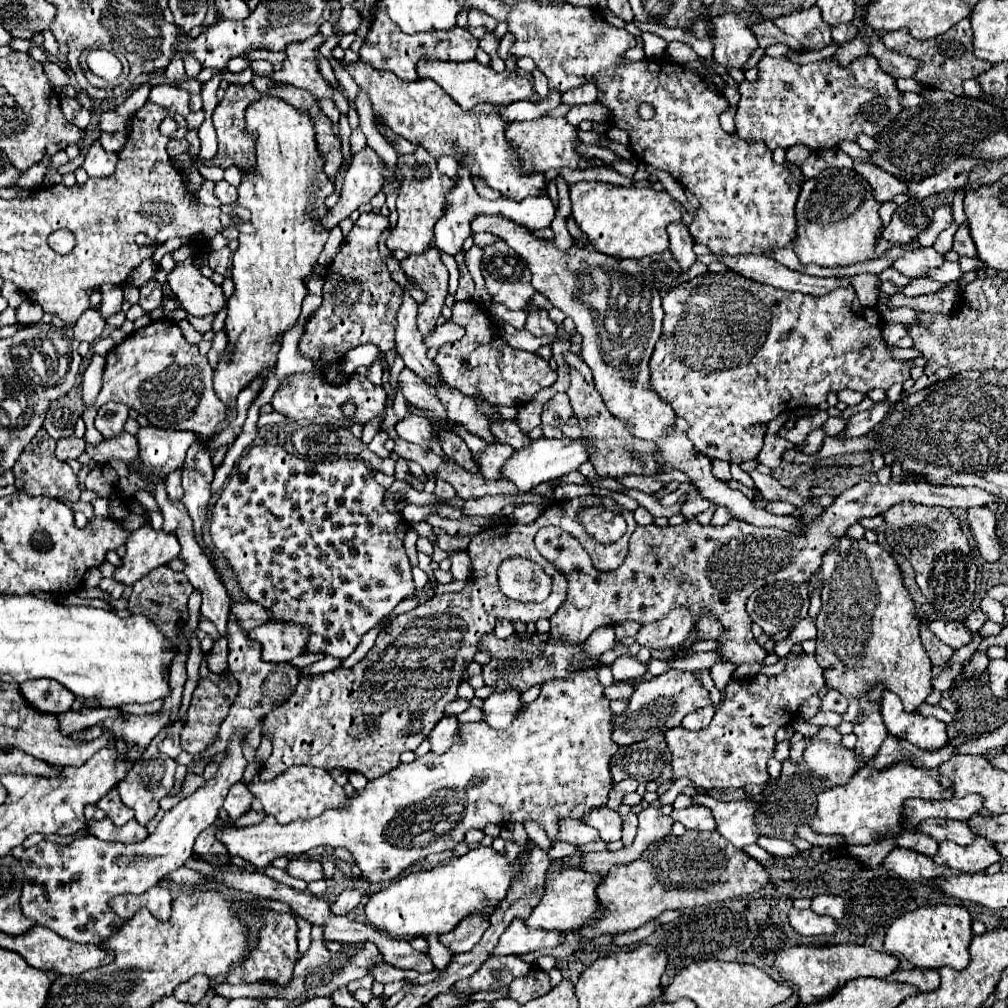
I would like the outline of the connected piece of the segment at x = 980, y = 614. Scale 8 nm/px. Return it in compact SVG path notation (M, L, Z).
M974 609L974 611L968 615L966 625L968 625L968 629L970 629L970 631L978 631L986 621L988 621L986 613L984 613L982 609Z

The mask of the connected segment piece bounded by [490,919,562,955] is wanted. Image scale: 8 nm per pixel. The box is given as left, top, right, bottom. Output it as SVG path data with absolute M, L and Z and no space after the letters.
M514 919L490 955L524 955L542 947L556 947L560 941L560 931L528 929L522 919Z

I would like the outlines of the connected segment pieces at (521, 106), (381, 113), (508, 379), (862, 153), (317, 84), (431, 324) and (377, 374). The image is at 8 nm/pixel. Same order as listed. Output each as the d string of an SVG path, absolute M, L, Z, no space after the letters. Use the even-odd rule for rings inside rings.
M550 91L550 97L548 99L542 99L540 103L530 103L530 101L516 101L512 105L506 105L506 107L500 107L500 115L510 119L510 121L522 121L522 119L536 119L536 117L542 117L548 109L554 109L558 107L562 101L560 101L562 93L558 91Z
M356 61L352 65L346 65L346 69L356 79L358 87L364 89L370 95L374 113L396 135L400 135L400 137L416 143L416 145L422 145L434 159L440 159L442 155L454 157L454 147L460 147L464 151L464 157L462 157L464 165L468 165L474 175L480 175L502 197L508 197L508 199L514 199L514 201L522 201L526 197L538 197L546 189L548 181L546 181L544 173L526 173L522 169L518 151L506 141L506 125L510 121L502 121L502 117L498 117L498 105L482 103L482 105L476 105L474 111L462 111L462 107L440 85L436 85L430 79L426 79L426 81L414 81L414 83L402 81L402 79L394 77L394 73L390 73L390 71L378 71L378 69L370 67L370 65L362 63L362 61Z
M474 301L456 303L452 309L452 321L466 329L460 341L448 343L436 355L436 363L442 371L446 385L460 389L464 395L482 395L492 405L526 405L540 389L550 387L556 381L556 371L550 369L548 361L534 353L512 349L506 345L498 333L496 323L484 311L482 305Z
M843 141L838 145L838 148L848 154L853 160L862 162L871 162L870 153L857 144L857 142Z
M324 35L312 37L308 39L308 43L294 43L286 47L286 55L288 59L284 61L284 67L280 71L274 71L270 75L272 81L286 82L294 87L306 89L314 95L314 99L318 101L318 107L322 109L322 113L332 121L334 125L334 133L340 139L340 111L334 105L332 99L332 85L322 77L320 67L318 67L318 55L316 51L326 43Z
M434 247L424 253L410 255L400 265L406 277L426 293L426 301L418 309L416 325L422 335L428 335L434 331L448 295L448 269L444 267L440 253Z
M381 352L378 359L374 361L374 365L370 367L370 375L368 375L368 379L370 379L374 385L382 385L383 367L381 359L384 358L384 356L385 354Z

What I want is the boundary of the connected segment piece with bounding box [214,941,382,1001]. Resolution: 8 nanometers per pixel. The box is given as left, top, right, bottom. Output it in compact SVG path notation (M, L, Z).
M369 941L364 943L356 955L349 956L345 952L332 955L330 951L326 951L326 943L312 943L310 949L302 955L302 959L296 963L294 969L294 977L290 981L290 985L286 987L276 987L270 983L240 983L240 985L228 985L228 983L220 983L214 985L214 993L218 997L224 997L228 1001L232 999L240 999L240 997L248 997L248 999L258 999L258 997L284 997L284 999L314 999L314 997L328 997L330 993L334 993L340 987L346 987L350 981L360 979L368 973L372 963L382 963L382 955L378 953L378 948L374 943Z

